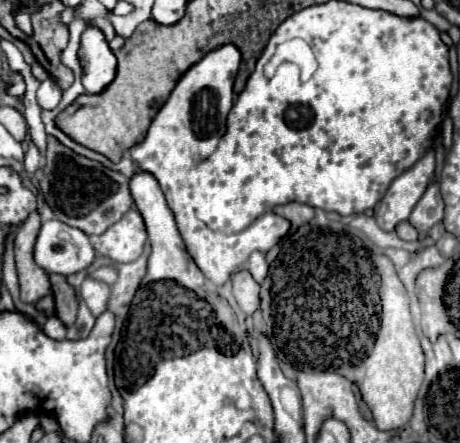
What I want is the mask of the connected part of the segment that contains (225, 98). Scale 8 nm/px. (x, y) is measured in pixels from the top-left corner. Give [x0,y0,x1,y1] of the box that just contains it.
[129,45,291,287]

